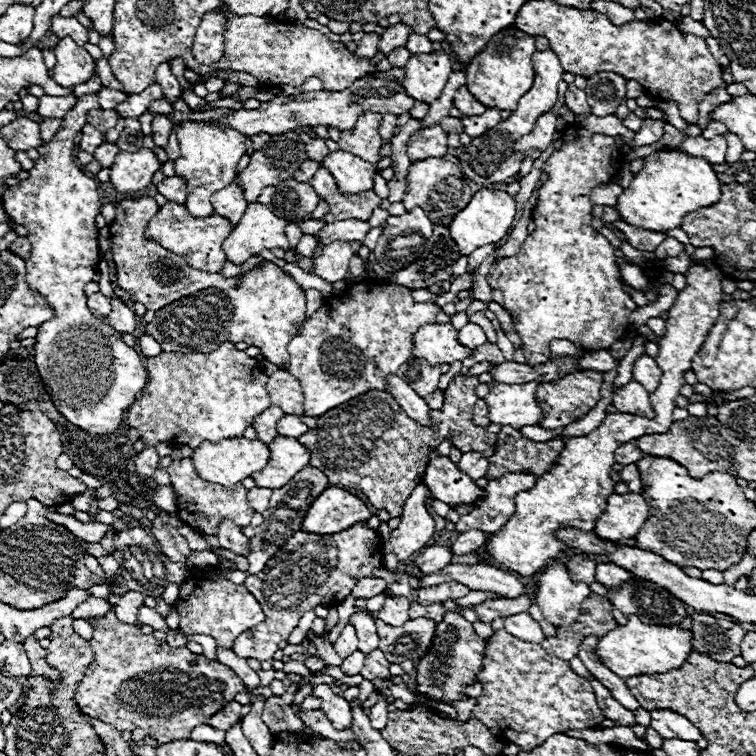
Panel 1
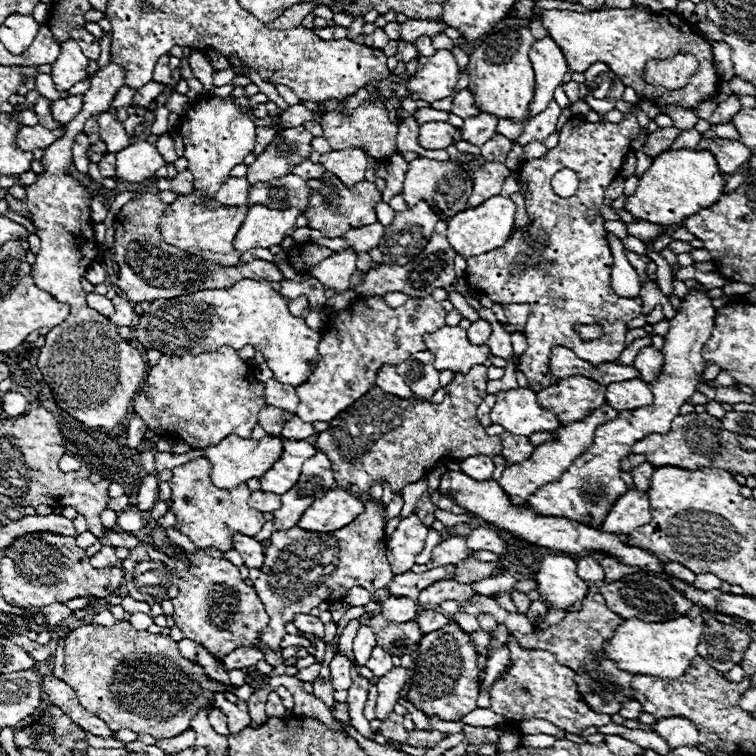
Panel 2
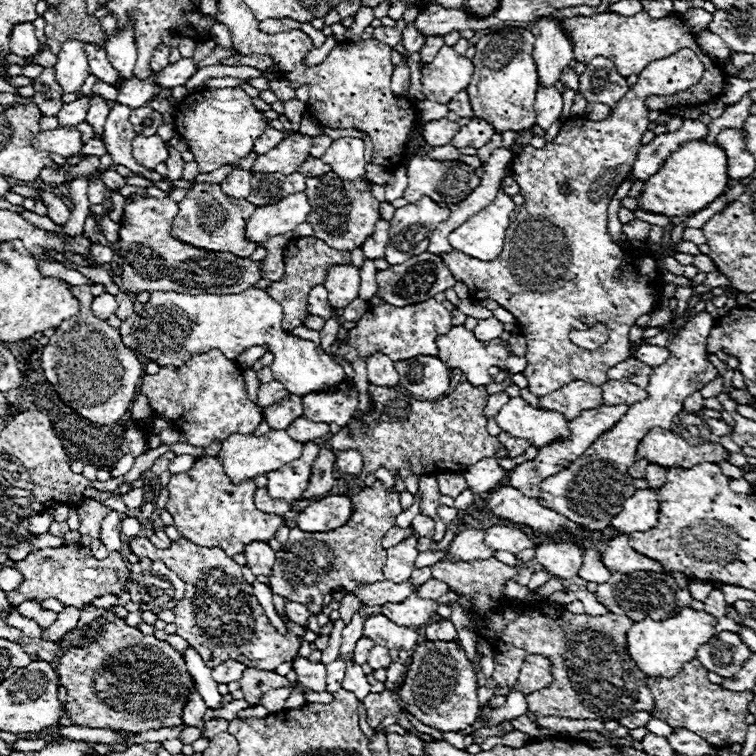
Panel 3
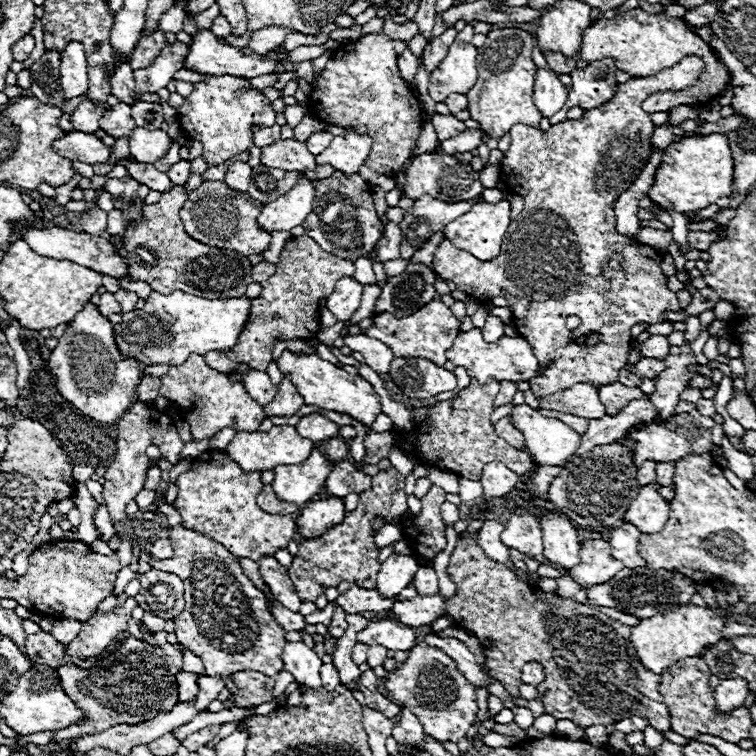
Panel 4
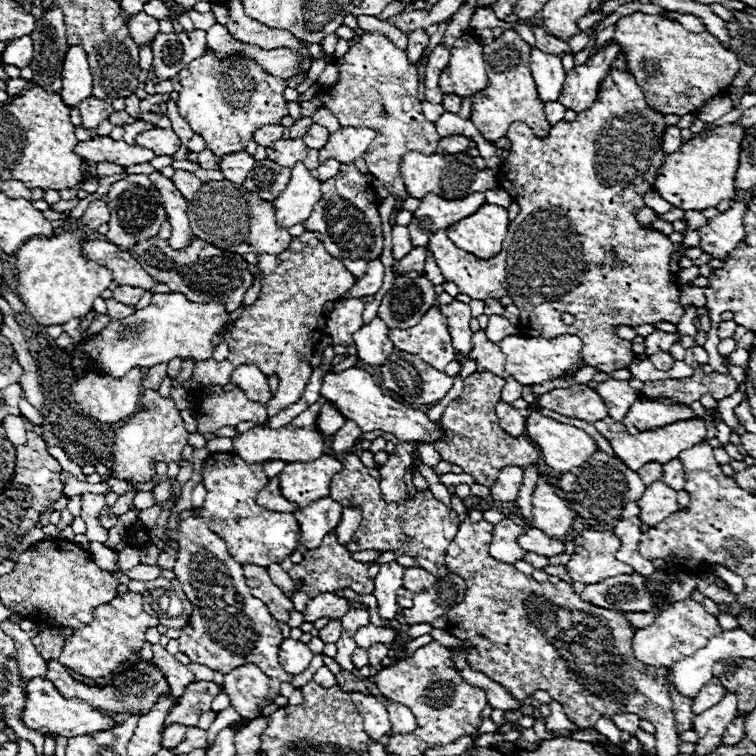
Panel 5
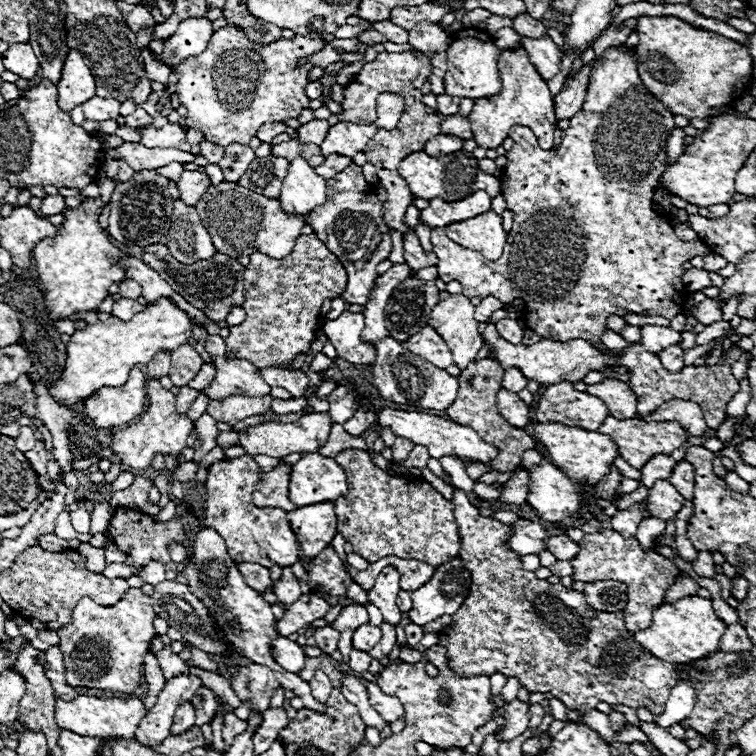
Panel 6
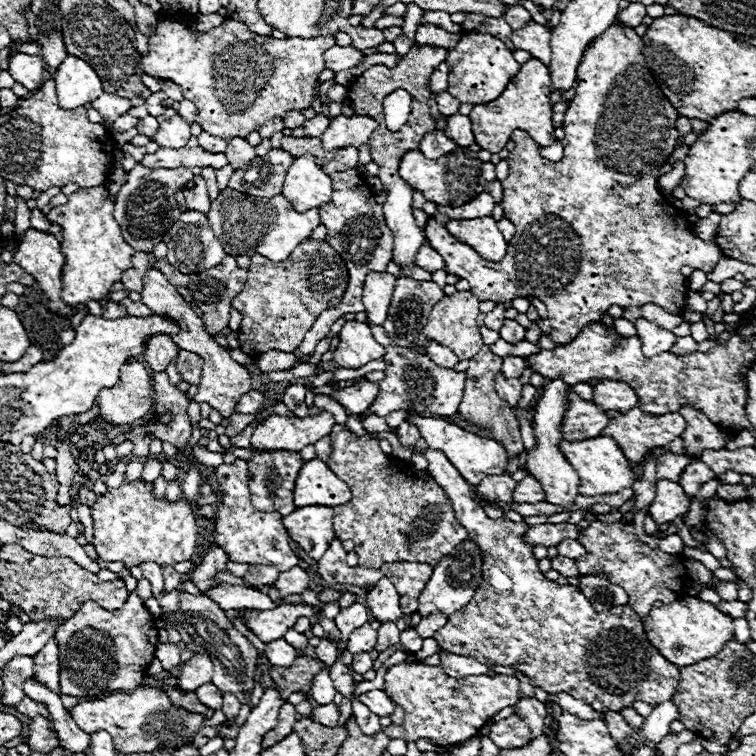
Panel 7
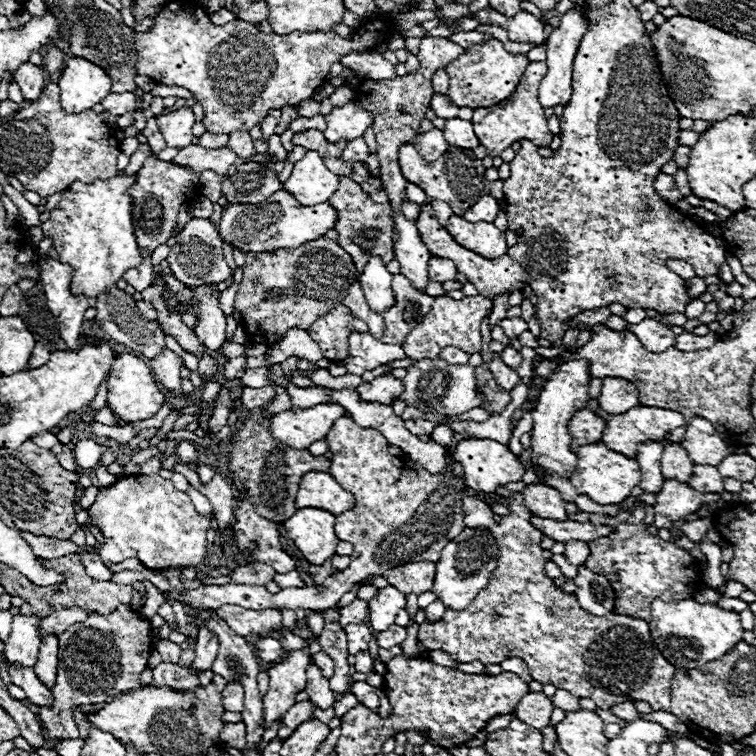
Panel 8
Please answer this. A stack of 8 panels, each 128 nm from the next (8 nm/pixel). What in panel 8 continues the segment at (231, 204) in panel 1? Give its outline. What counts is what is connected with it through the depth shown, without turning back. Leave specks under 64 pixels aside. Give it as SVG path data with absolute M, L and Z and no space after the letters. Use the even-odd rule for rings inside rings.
M242 130L230 134L228 146L230 146L230 150L234 150L234 154L240 156L240 158L250 158L250 156L256 154L250 134L248 134L248 132L242 132Z

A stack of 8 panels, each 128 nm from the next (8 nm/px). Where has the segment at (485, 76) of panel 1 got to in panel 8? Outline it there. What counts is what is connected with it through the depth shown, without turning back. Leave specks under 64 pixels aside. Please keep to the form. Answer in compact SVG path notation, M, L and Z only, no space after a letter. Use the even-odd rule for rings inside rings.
M530 62L526 66L526 72L522 74L522 80L518 82L518 88L508 100L502 100L502 104L494 104L490 108L476 108L474 110L474 132L480 140L480 144L486 148L486 154L496 158L500 156L502 150L510 148L514 142L520 138L532 140L536 146L550 146L552 134L546 126L546 116L544 108L538 102L538 86L546 74L546 64L544 62Z

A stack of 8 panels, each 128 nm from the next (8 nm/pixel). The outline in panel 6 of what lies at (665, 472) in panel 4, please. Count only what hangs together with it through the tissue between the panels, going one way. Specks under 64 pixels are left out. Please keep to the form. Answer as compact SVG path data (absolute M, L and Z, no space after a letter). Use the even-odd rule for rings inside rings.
M680 460L674 470L672 476L668 478L670 484L674 484L678 488L678 492L682 492L682 496L686 500L692 500L694 496L694 466L688 464L686 460Z

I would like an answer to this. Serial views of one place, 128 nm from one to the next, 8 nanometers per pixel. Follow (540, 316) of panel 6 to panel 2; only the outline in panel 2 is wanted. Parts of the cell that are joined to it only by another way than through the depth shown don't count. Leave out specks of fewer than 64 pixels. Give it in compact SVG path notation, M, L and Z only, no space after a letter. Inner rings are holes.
M678 54L672 60L664 62L648 62L646 68L646 82L648 84L660 84L666 88L682 88L688 78L696 72L698 62L692 54ZM624 116L620 124L592 124L582 118L572 118L564 124L560 130L560 142L556 148L548 150L544 158L538 160L528 160L528 164L520 166L520 176L528 184L528 194L526 194L526 212L528 220L532 222L532 228L516 228L510 236L508 242L514 242L512 248L504 250L498 248L494 252L487 252L474 258L466 258L468 268L466 268L465 279L471 289L480 288L490 296L494 302L528 302L530 304L530 316L528 322L522 330L526 336L528 348L520 358L520 370L526 374L530 388L534 392L540 392L546 386L556 384L558 380L550 378L548 374L548 360L550 360L550 350L554 346L564 346L574 350L574 354L582 360L588 360L590 364L604 364L612 362L620 356L624 350L624 336L627 333L627 322L632 318L640 316L642 302L640 298L620 298L614 294L610 288L610 268L612 268L612 252L606 242L606 230L604 230L604 218L598 214L600 206L604 202L604 190L606 186L618 176L624 156L630 148L630 142L642 132L638 120L634 116ZM560 168L570 168L578 176L578 190L570 198L560 198L554 194L550 188L550 178L560 170ZM576 324L598 324L602 326L602 336L584 342L574 326Z

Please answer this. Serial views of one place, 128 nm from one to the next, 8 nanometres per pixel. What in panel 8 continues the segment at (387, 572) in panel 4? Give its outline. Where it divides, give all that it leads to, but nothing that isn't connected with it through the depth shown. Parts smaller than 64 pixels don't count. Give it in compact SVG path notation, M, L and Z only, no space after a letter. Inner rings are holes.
M384 586L378 594L368 600L370 608L370 626L374 632L382 632L394 624L396 614L406 606L406 594L398 592L394 586Z

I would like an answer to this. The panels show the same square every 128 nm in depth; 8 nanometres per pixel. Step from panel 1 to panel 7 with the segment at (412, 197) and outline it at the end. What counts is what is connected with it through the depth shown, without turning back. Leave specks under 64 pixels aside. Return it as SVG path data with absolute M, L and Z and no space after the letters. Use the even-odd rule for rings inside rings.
M456 148L454 152L448 152L444 156L440 156L438 160L428 160L422 156L420 150L412 150L406 152L406 156L402 156L402 164L400 164L400 176L414 188L420 190L424 194L426 200L436 202L436 204L448 204L448 206L462 206L466 202L470 202L476 194L480 192L490 192L492 198L496 202L502 200L502 186L500 180L492 180L486 182L480 174L480 166L482 162L478 158L468 158L466 156L466 148Z

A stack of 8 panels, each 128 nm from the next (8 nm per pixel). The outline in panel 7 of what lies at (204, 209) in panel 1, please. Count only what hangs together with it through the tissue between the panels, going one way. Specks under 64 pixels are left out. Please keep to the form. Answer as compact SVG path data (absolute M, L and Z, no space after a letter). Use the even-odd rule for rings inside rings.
M162 14L158 18L158 28L148 38L150 52L142 56L142 68L146 74L172 80L182 88L186 100L192 100L198 108L194 118L204 132L230 140L234 136L246 138L250 132L258 130L264 122L274 118L284 118L286 112L296 110L304 112L314 102L314 84L320 72L326 68L324 52L334 46L334 36L330 38L284 38L276 40L272 36L258 36L246 28L246 24L236 20L224 20L218 28L212 28L206 34L192 34L188 28L188 16Z

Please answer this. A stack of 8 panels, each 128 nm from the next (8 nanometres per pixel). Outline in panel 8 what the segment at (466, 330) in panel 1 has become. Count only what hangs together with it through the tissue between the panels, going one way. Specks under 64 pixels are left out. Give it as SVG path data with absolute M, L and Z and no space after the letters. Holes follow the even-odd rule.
M506 318L500 322L500 328L508 338L518 338L524 330L528 330L528 324L522 318Z

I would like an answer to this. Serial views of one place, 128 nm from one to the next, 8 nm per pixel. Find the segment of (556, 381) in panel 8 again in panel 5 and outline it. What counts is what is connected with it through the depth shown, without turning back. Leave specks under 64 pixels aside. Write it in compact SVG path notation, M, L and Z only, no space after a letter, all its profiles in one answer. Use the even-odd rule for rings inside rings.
M540 478L532 496L532 518L534 524L546 532L548 536L556 536L556 540L568 542L570 530L574 522L574 512L566 506L564 498L558 496L556 486L548 482L548 478Z

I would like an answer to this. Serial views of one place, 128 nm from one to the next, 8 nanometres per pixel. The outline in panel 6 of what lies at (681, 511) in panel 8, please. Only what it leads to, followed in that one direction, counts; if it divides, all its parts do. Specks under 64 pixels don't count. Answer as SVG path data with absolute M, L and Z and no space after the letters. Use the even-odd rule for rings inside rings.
M726 472L726 484L734 492L740 492L740 494L748 494L748 490L750 490L750 484L746 480L742 480L736 472ZM658 480L650 488L648 498L646 498L646 510L650 512L650 516L660 518L660 520L674 518L682 504L684 504L684 498L668 480Z

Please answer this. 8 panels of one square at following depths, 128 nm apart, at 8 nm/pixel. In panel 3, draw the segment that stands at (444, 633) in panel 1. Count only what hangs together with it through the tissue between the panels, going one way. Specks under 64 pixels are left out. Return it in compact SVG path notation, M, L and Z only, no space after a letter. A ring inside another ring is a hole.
M420 642L412 654L412 662L398 690L398 696L406 702L404 708L410 714L414 714L422 724L442 732L466 730L474 724L480 712L474 666L466 656L464 648L454 642ZM446 678L454 678L454 682L446 682Z

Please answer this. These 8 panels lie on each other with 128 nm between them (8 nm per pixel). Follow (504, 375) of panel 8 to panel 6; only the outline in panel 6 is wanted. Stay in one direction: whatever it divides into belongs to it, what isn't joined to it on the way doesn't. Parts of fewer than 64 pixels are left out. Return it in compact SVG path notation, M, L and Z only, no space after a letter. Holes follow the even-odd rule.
M504 388L498 390L498 402L496 408L500 412L500 416L504 420L508 420L508 424L512 424L514 428L524 428L530 422L530 408L518 398L518 394L512 394Z

